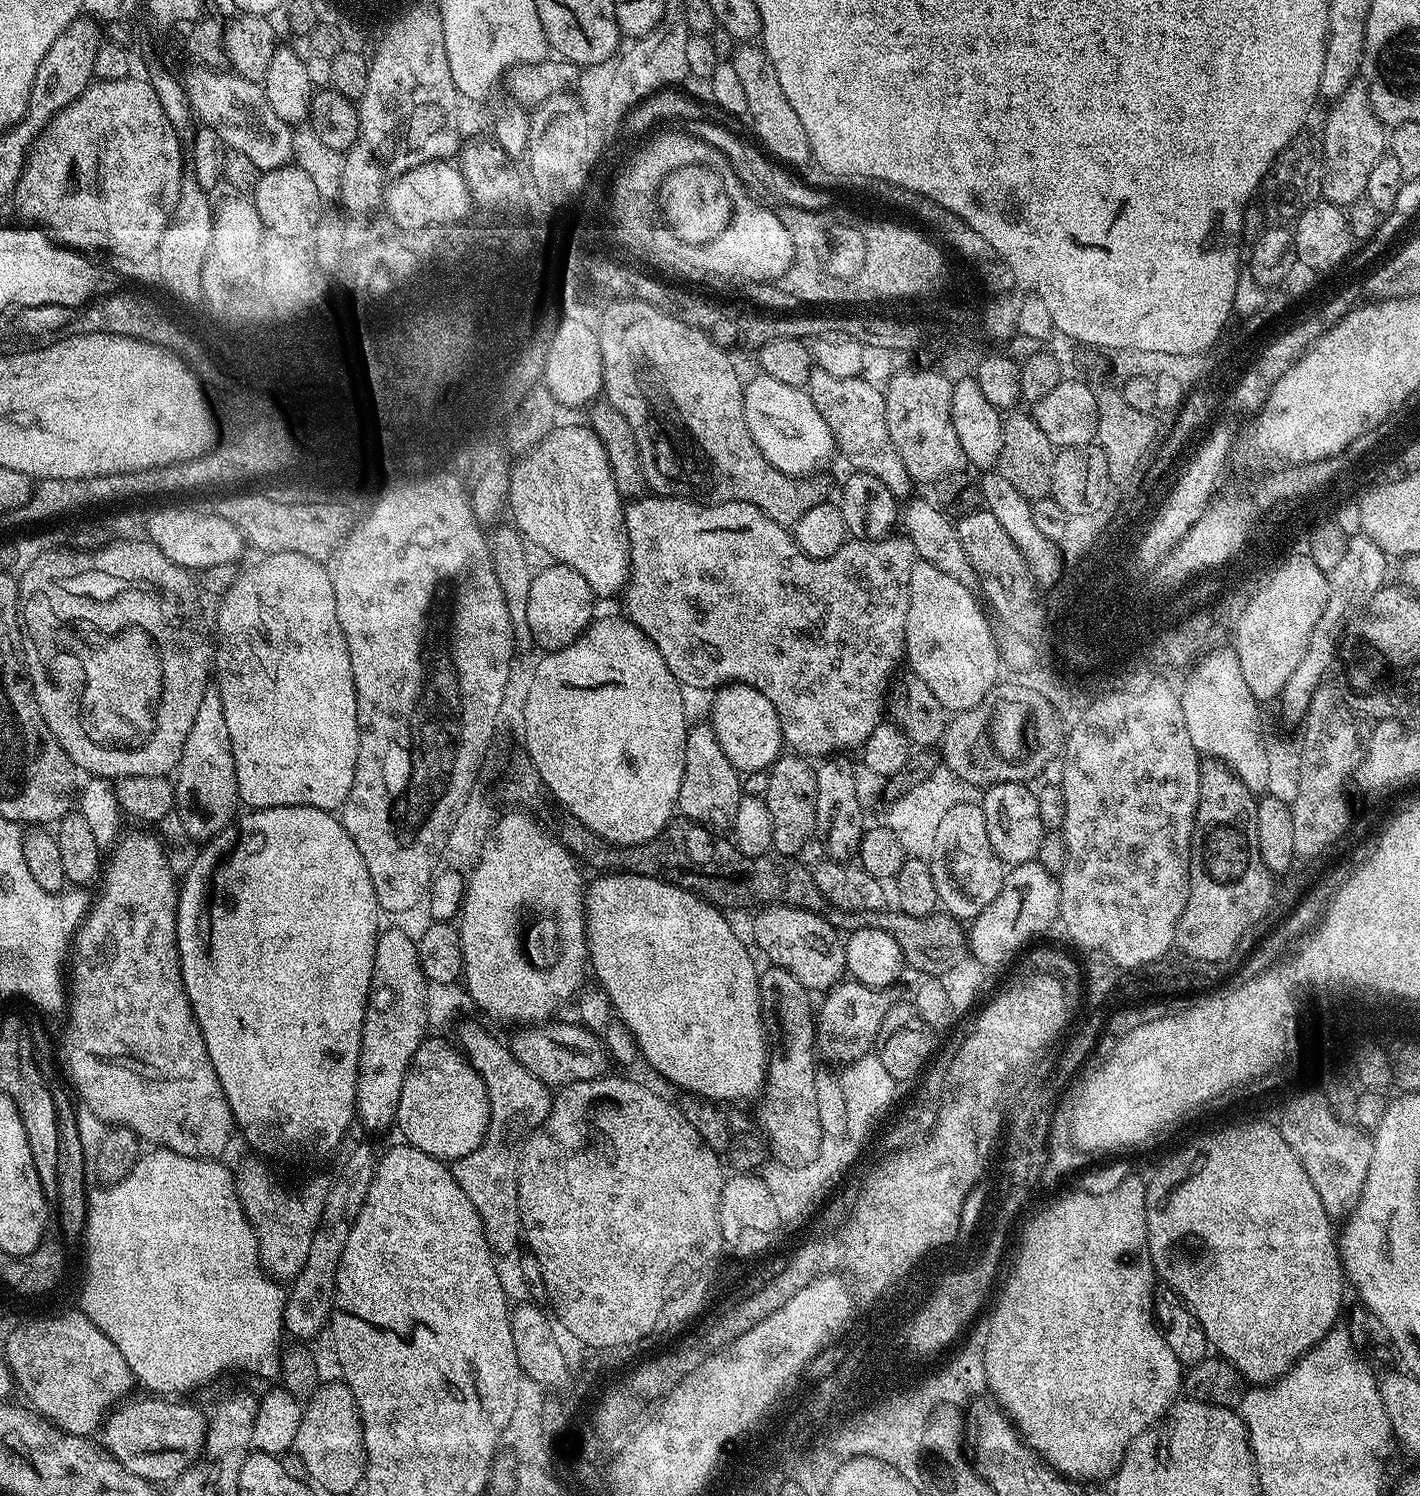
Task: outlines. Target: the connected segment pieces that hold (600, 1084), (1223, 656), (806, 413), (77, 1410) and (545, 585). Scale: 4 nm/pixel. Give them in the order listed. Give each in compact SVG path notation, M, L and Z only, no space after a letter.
M605 1074L597 1080L578 1081L561 1087L555 1093L550 1114L528 1133L520 1145L520 1161L516 1167L522 1240L527 1251L533 1252L538 1258L542 1282L548 1295L547 1303L552 1304L554 1316L556 1311L558 1324L560 1319L561 1326L574 1339L588 1344L586 1346L592 1350L600 1344L617 1344L647 1332L648 1328L652 1328L652 1320L656 1320L656 1312L660 1312L660 1304L664 1304L664 1296L668 1296L672 1288L680 1288L680 1284L688 1280L688 1272L692 1272L692 1268L700 1268L700 1264L704 1264L704 1260L716 1252L718 1202L726 1179L726 1168L721 1157L706 1144L702 1134L698 1134L698 1130L686 1122L673 1101L671 1104L663 1100L658 1093L651 1092L636 1080L612 1075Z
M1221 651L1210 656L1194 672L1186 688L1184 710L1197 753L1225 763L1254 793L1264 786L1268 768L1260 744L1259 721L1252 704L1253 698L1250 688L1240 678L1234 652Z
M756 374L752 381L744 384L744 413L746 414L746 426L750 430L750 438L754 438L758 450L762 450L766 462L770 462L770 466L782 470L782 474L812 476L819 464L826 463L831 456L834 456L830 426L826 426L822 414L818 414L818 406L814 406L811 396L804 388L785 386L783 382L778 382L775 378Z
M82 1316L47 1323L21 1322L5 1338L2 1356L8 1361L15 1387L24 1391L23 1399L45 1420L75 1436L99 1433L106 1417L134 1385L130 1366L118 1346L109 1344Z
M549 563L549 568L537 571L532 577L530 596L527 599L527 621L533 645L544 652L556 652L580 637L580 633L592 623L594 597L586 578L578 570L570 570L565 564Z

